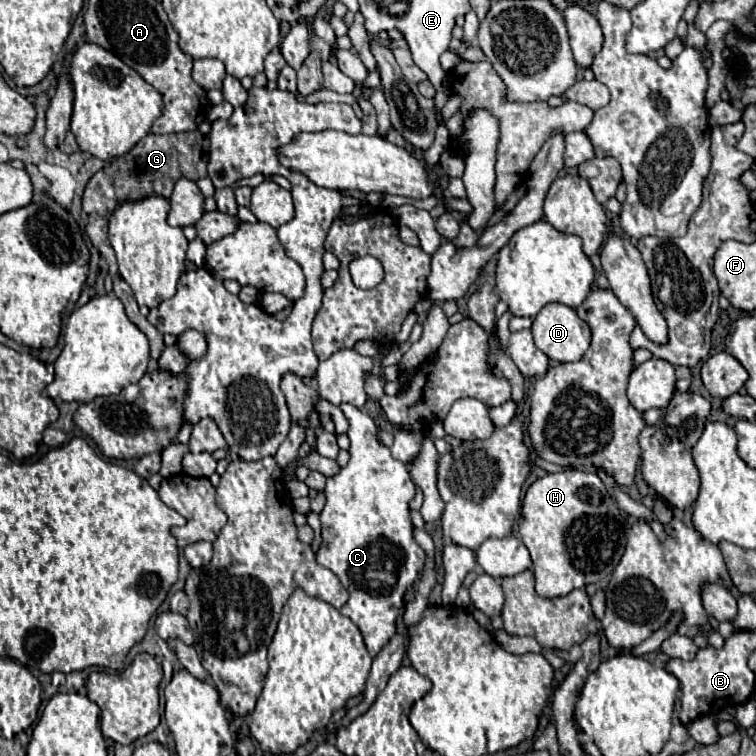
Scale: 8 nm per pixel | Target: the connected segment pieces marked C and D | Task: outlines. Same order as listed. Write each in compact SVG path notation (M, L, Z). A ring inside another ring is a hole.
M349 403L339 405L349 421L349 463L333 477L327 479L325 485L325 507L321 511L321 535L323 543L317 551L317 563L331 569L349 591L349 601L341 607L341 615L349 617L361 631L367 651L377 657L381 647L393 637L397 631L397 615L403 609L403 595L417 579L419 569L425 565L425 551L417 545L413 537L413 521L409 513L409 503L415 495L415 483L409 477L409 469L405 463L397 461L391 455L391 449L381 443L381 425L377 425L369 415L361 413L357 407Z
M549 303L545 305L539 315L533 319L533 339L535 339L535 345L553 361L561 361L561 363L567 363L567 361L579 361L585 357L589 345L591 345L591 329L589 325L579 319L579 315L575 313L575 309L563 305L563 303Z

